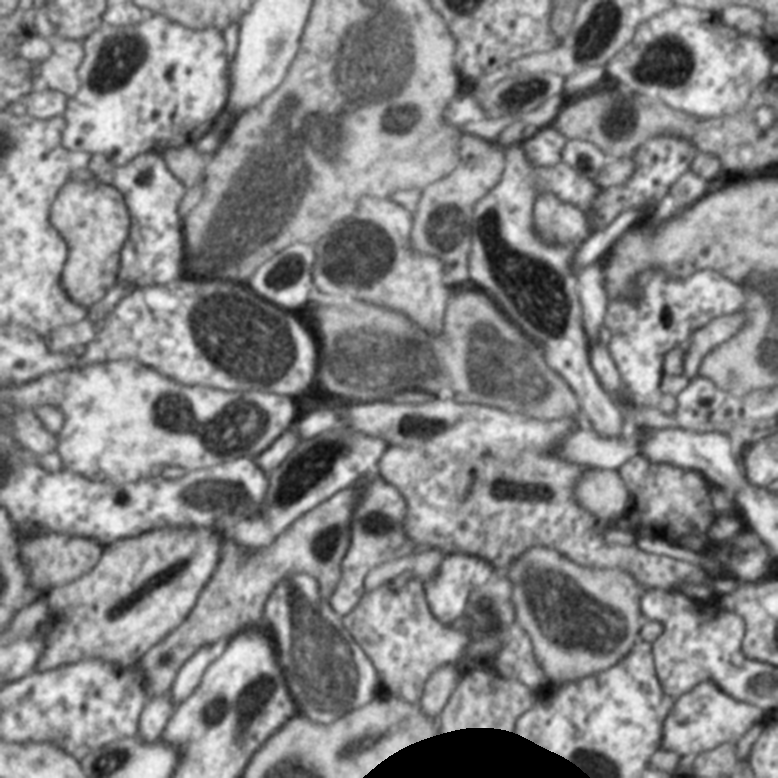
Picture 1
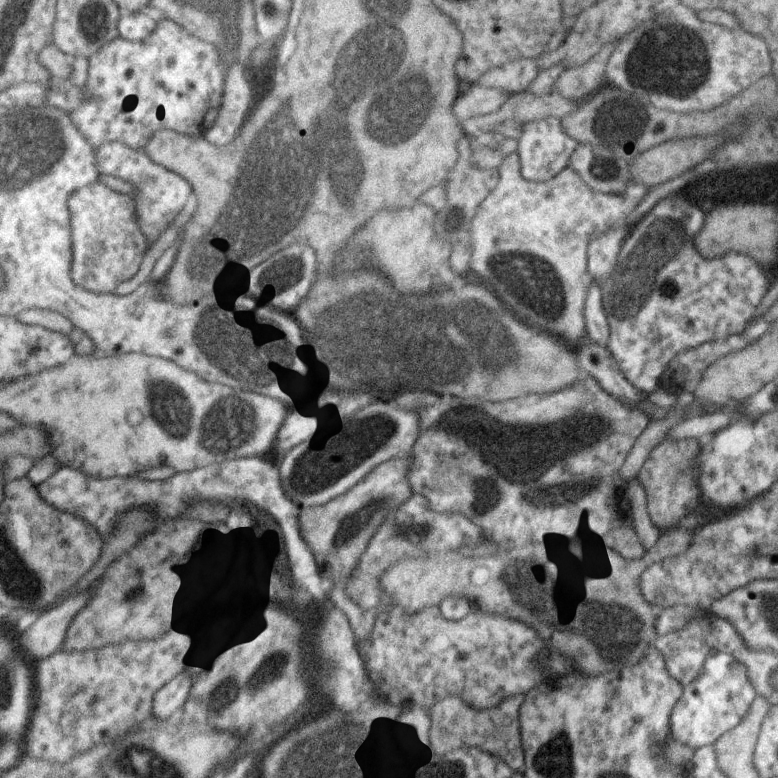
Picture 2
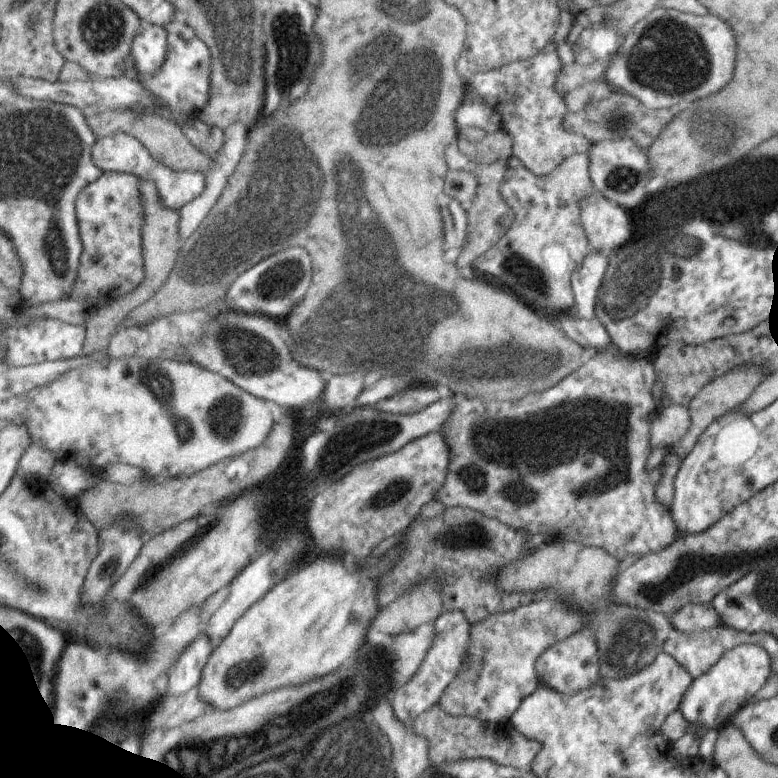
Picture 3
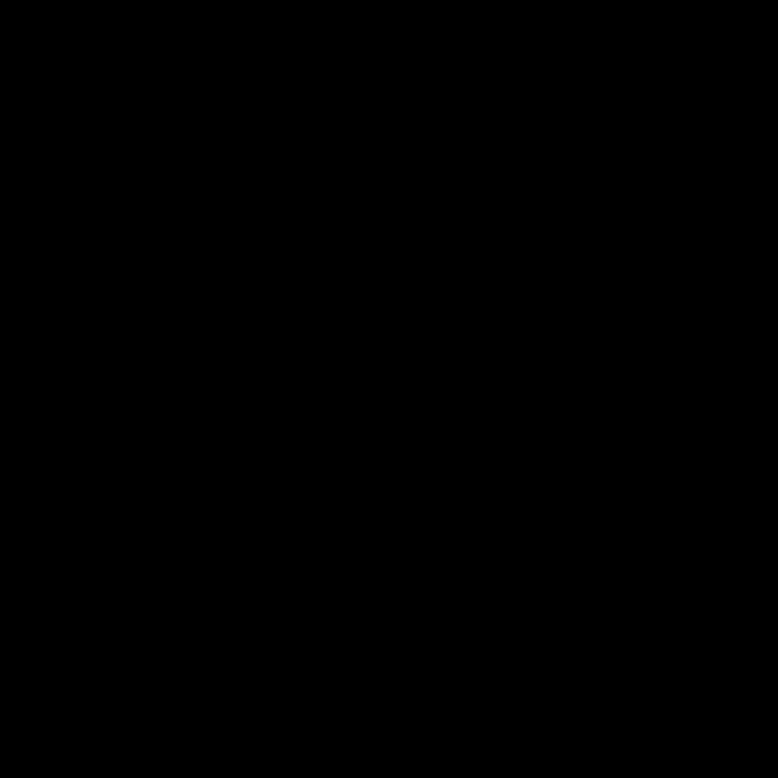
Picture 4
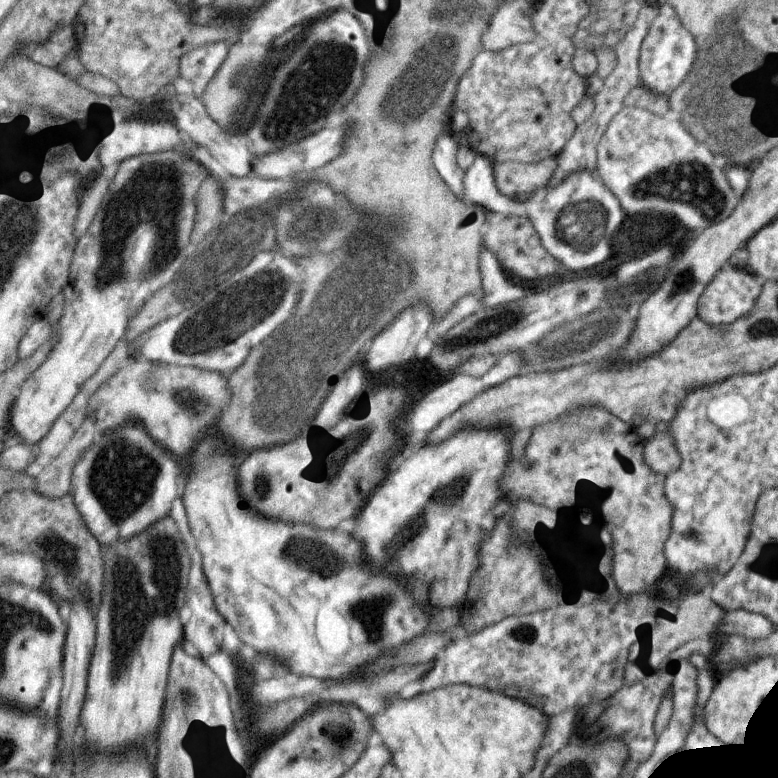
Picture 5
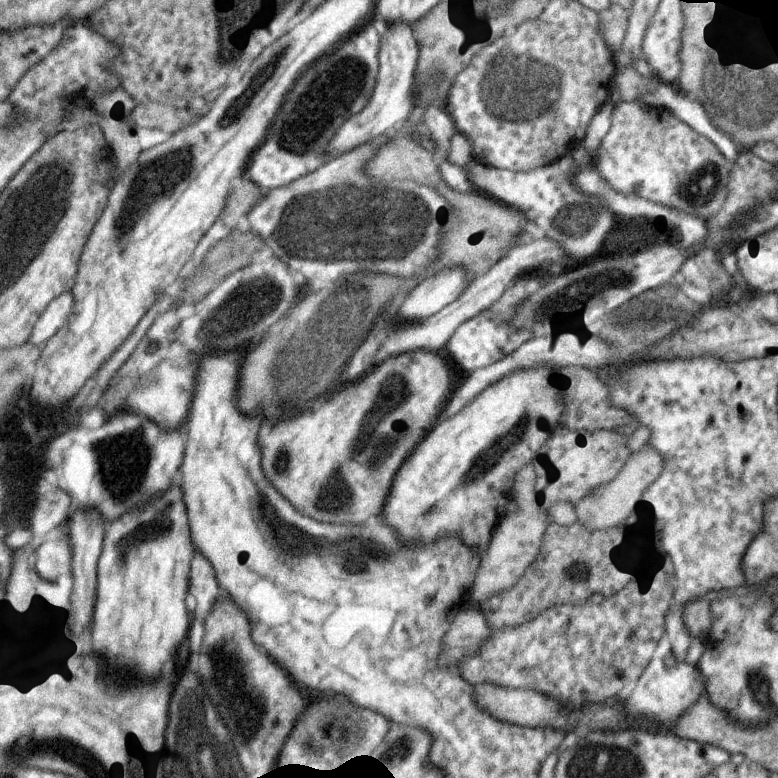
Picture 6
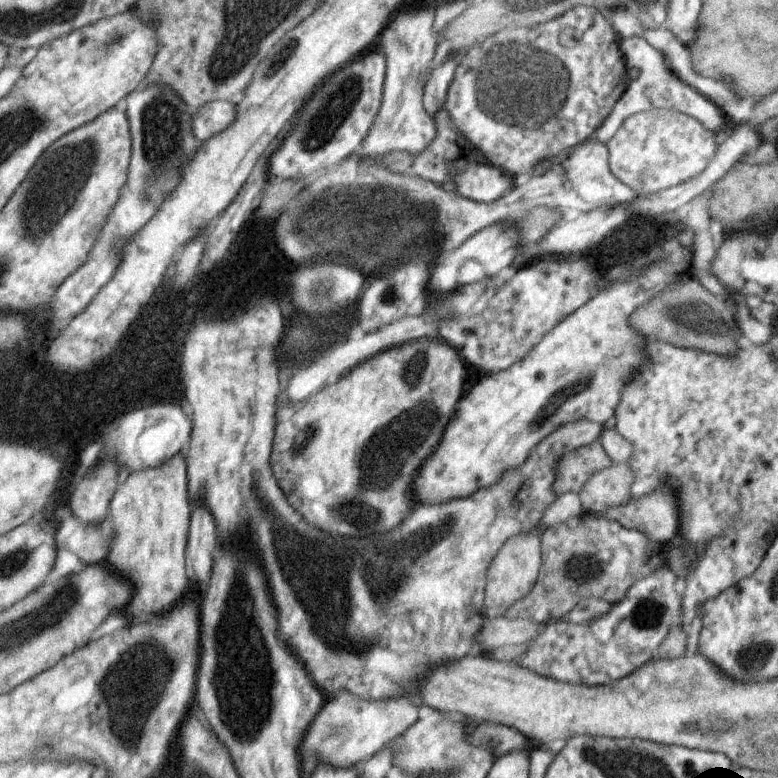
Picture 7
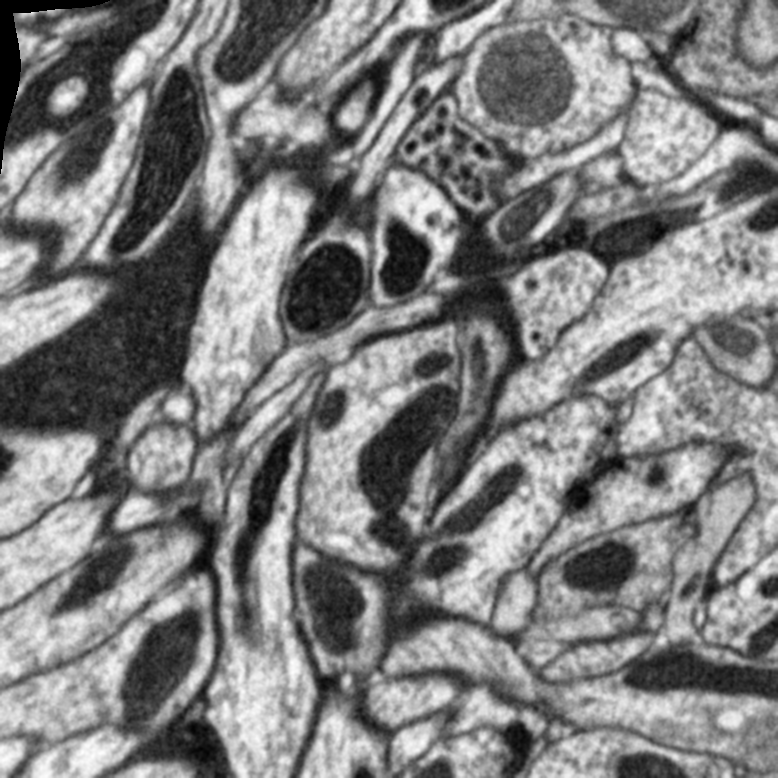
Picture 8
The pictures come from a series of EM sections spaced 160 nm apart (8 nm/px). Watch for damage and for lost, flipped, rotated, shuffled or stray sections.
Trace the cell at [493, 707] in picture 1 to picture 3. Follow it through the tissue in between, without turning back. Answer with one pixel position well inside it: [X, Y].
[452, 738]

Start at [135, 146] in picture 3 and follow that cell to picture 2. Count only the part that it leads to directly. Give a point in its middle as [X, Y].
[161, 195]

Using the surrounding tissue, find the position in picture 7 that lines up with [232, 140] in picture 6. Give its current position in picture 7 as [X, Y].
[232, 140]

